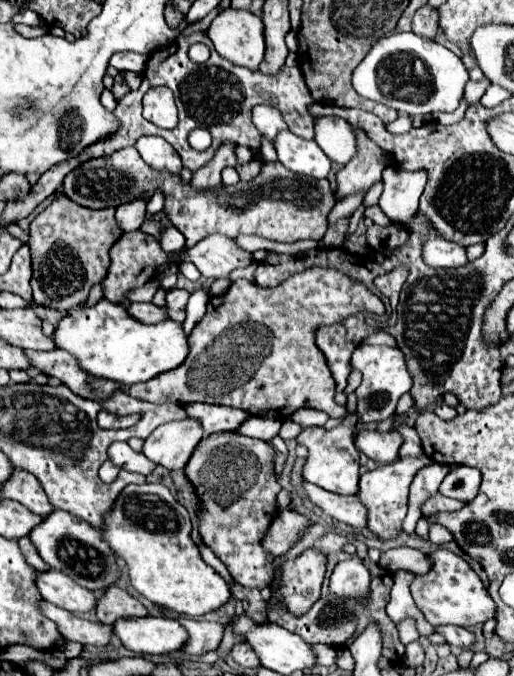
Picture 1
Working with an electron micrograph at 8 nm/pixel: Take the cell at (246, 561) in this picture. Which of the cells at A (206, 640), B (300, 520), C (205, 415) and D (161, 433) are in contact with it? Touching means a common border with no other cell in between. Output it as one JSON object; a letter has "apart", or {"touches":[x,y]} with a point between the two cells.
{"A":"apart","B":{"touches":[265,536]},"C":{"touches":[221,431]},"D":{"touches":[193,451]}}

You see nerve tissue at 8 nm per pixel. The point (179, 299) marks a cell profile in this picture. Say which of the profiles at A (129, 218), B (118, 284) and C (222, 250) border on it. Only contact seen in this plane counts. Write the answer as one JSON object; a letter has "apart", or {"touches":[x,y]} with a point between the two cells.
{"A":"apart","B":"apart","C":"apart"}

